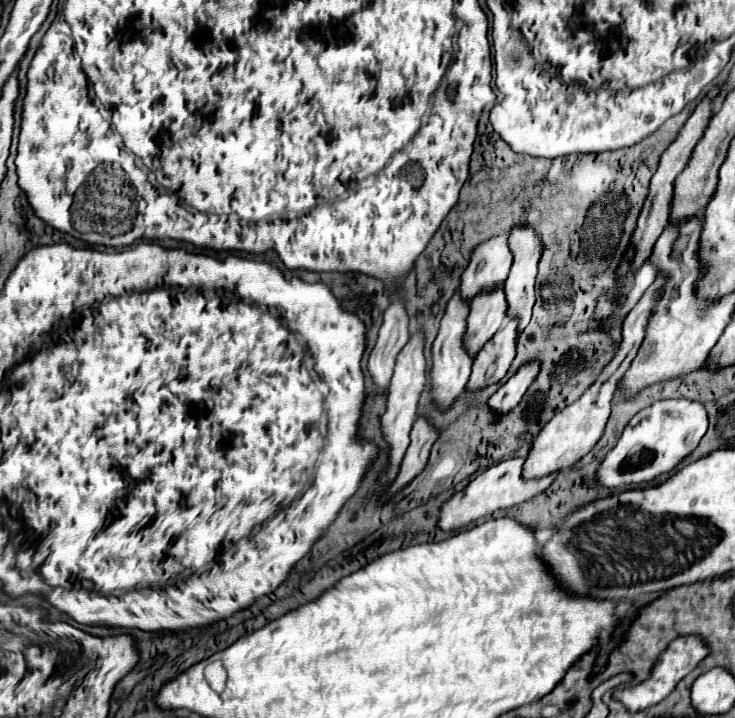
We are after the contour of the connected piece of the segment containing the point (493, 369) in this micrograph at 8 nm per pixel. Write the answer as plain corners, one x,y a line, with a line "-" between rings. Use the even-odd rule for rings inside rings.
507,322
475,356
473,372
465,386
467,392
479,392
491,384
497,384
509,370
515,358
517,332
513,322

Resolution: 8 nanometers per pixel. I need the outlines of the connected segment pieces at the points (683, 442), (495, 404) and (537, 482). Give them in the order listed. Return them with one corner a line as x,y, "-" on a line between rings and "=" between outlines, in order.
659,400
631,418
619,442
605,456
597,470
597,482
605,488
625,488
643,482
653,482
657,476
671,472
683,458
687,458
703,434
707,432
707,412
703,404
679,400
=
529,362
529,364
521,366
521,370
517,370
517,374
511,376
511,378
489,398
489,408
491,408
491,412
497,414
497,416
505,416
509,410
513,410
513,408
521,402
525,390
527,390
529,384
533,382
533,378
537,376
537,370
539,370
537,362
=
511,458
511,460
503,460
503,462
487,468
483,474
479,474
475,480
471,480
469,486
463,492
457,492
451,500
447,500
441,506
439,526
443,530
461,530
467,524
483,518
487,514
493,514
497,510
505,510
505,508
513,508
517,504
523,504
523,502
531,500
533,496
545,492
559,474
559,472
555,472
555,474
547,474
543,478
525,480
523,478
523,464
525,464
525,458

